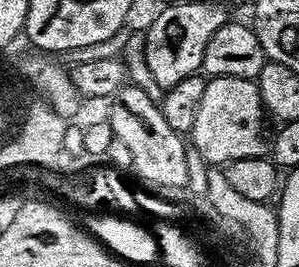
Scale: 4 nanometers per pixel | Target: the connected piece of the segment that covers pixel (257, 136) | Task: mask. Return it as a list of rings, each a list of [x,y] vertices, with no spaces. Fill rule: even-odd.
[[[212,78],[204,86],[195,109],[195,121],[189,128],[194,150],[207,163],[230,165],[241,159],[258,159],[263,151],[263,119],[265,108],[258,82],[250,78]],[[195,142],[195,143],[194,143]],[[196,147],[196,148],[195,148]]]

